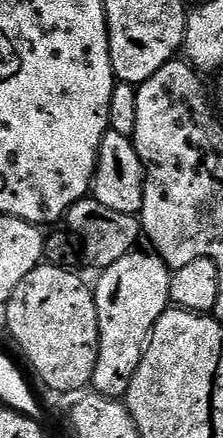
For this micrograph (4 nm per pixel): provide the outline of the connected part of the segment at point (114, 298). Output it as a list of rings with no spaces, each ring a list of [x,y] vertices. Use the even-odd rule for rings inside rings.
[[[141,249],[119,257],[115,265],[104,268],[97,279],[93,300],[97,306],[97,360],[92,390],[108,399],[124,400],[139,369],[149,334],[155,321],[170,310],[169,276],[171,270],[156,253],[144,255]]]

